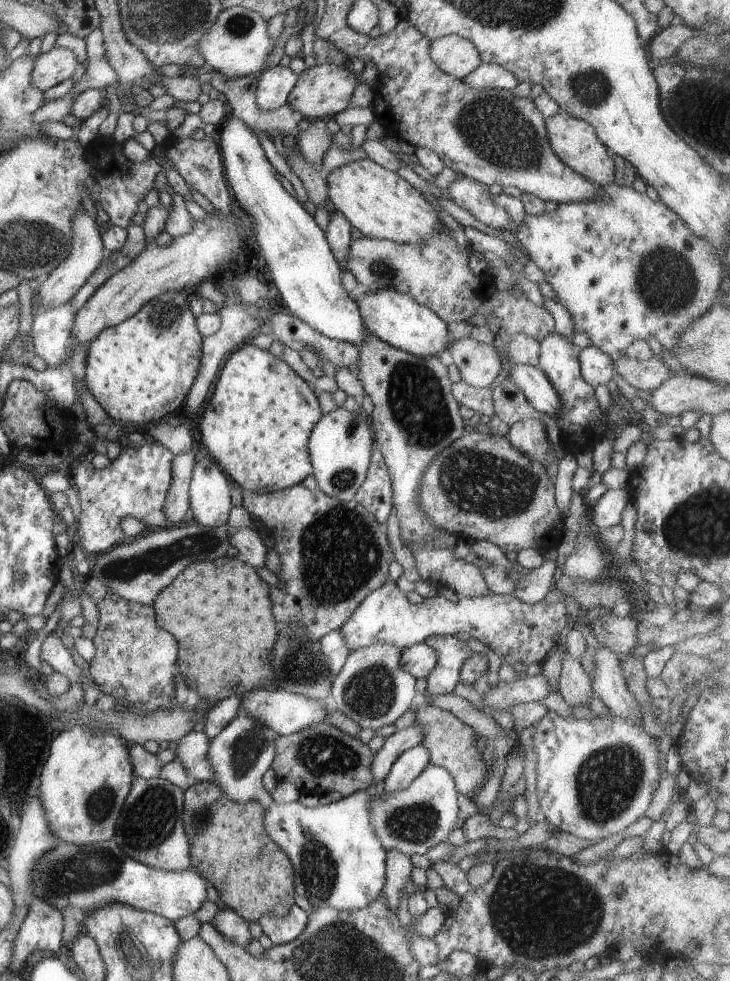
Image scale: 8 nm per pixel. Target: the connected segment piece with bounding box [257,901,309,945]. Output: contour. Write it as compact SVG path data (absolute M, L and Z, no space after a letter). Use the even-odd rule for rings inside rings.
M297 901L290 908L287 916L263 915L257 922L260 923L264 934L275 945L284 945L292 942L304 932L308 920L309 912L306 906Z

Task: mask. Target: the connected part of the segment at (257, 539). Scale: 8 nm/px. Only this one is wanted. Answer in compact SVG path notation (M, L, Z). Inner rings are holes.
M254 526L245 529L230 528L229 544L238 549L239 560L254 568L266 565L268 548Z

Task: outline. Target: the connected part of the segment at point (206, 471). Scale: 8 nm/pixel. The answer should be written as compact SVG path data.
M209 455L195 462L189 485L189 506L194 519L206 527L227 525L233 508L230 496L233 487Z

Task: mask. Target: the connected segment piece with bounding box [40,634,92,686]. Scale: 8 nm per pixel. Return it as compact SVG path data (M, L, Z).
M55 634L48 636L42 644L40 657L44 662L47 662L55 672L61 673L67 677L71 684L81 684L92 681L88 678L82 668L74 662L74 656L63 646L61 638Z

